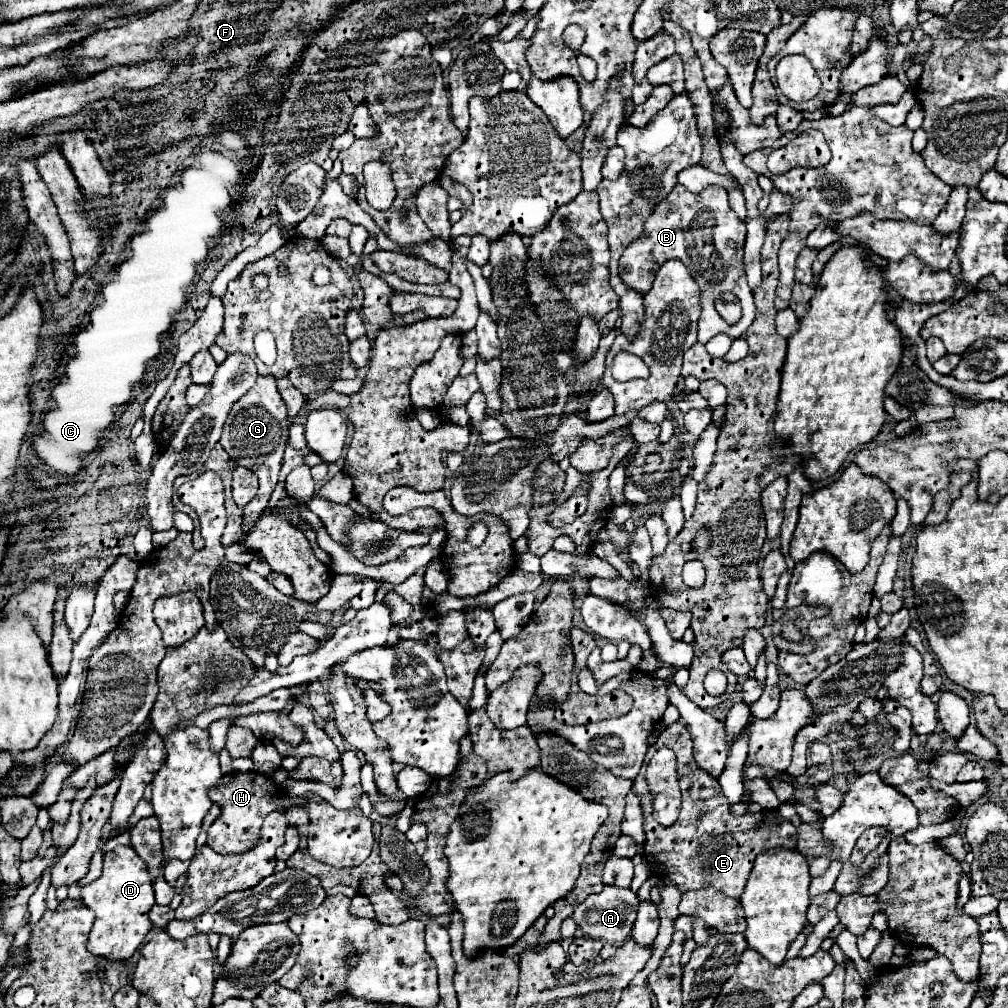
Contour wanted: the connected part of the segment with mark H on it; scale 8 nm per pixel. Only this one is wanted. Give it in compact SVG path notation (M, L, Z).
M258 772L224 774L220 786L216 786L208 792L210 800L222 808L222 814L206 830L208 832L208 846L220 854L236 854L236 852L250 850L256 844L256 840L260 838L260 826L262 826L264 816L272 810L284 810L280 804L276 804L272 800L274 790L278 790L282 794L282 788L274 786L270 776L264 776Z

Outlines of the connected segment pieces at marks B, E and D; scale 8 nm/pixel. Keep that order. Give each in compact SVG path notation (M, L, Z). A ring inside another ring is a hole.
M676 184L672 192L656 206L648 222L644 224L644 232L632 246L628 246L620 258L620 278L640 294L646 294L652 286L652 280L658 268L670 260L678 258L684 262L692 278L700 286L700 306L702 314L698 320L698 342L706 344L712 336L724 332L730 338L740 338L754 320L754 298L748 282L744 278L742 264L742 248L744 248L744 222L734 214L728 206L728 194L722 186L708 186L700 194L688 192L684 186ZM722 292L732 292L742 302L742 318L738 324L728 324L714 308L714 300Z
M696 760L678 762L678 780L682 790L678 820L672 826L660 826L658 822L644 824L646 864L658 880L672 880L680 892L712 886L726 896L740 898L758 854L774 848L796 850L796 826L778 812L734 816L730 804L718 804L718 800L726 800L718 780L692 764L696 764Z
M116 846L112 852L104 852L102 876L84 886L80 892L82 902L96 912L88 938L88 950L94 956L104 956L108 960L130 958L152 928L146 914L154 904L154 888L144 860L136 854L136 850L132 850L132 846Z

